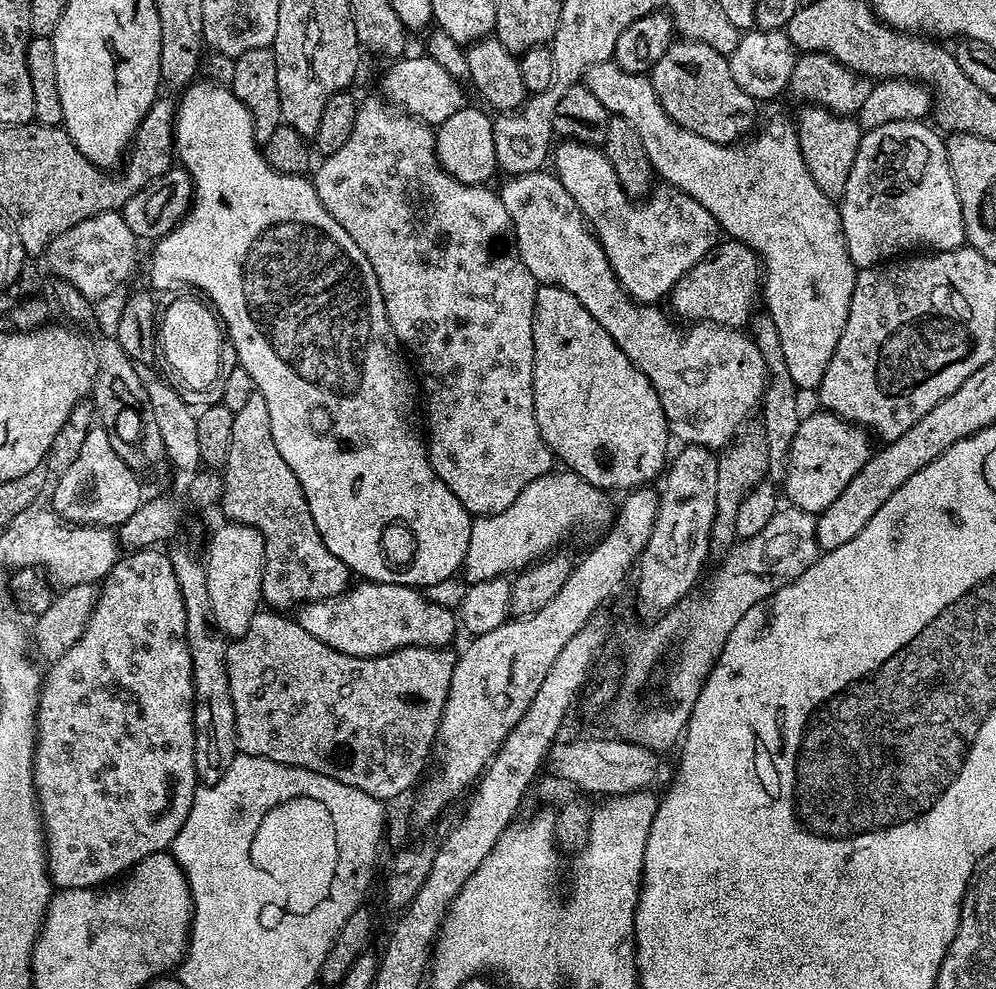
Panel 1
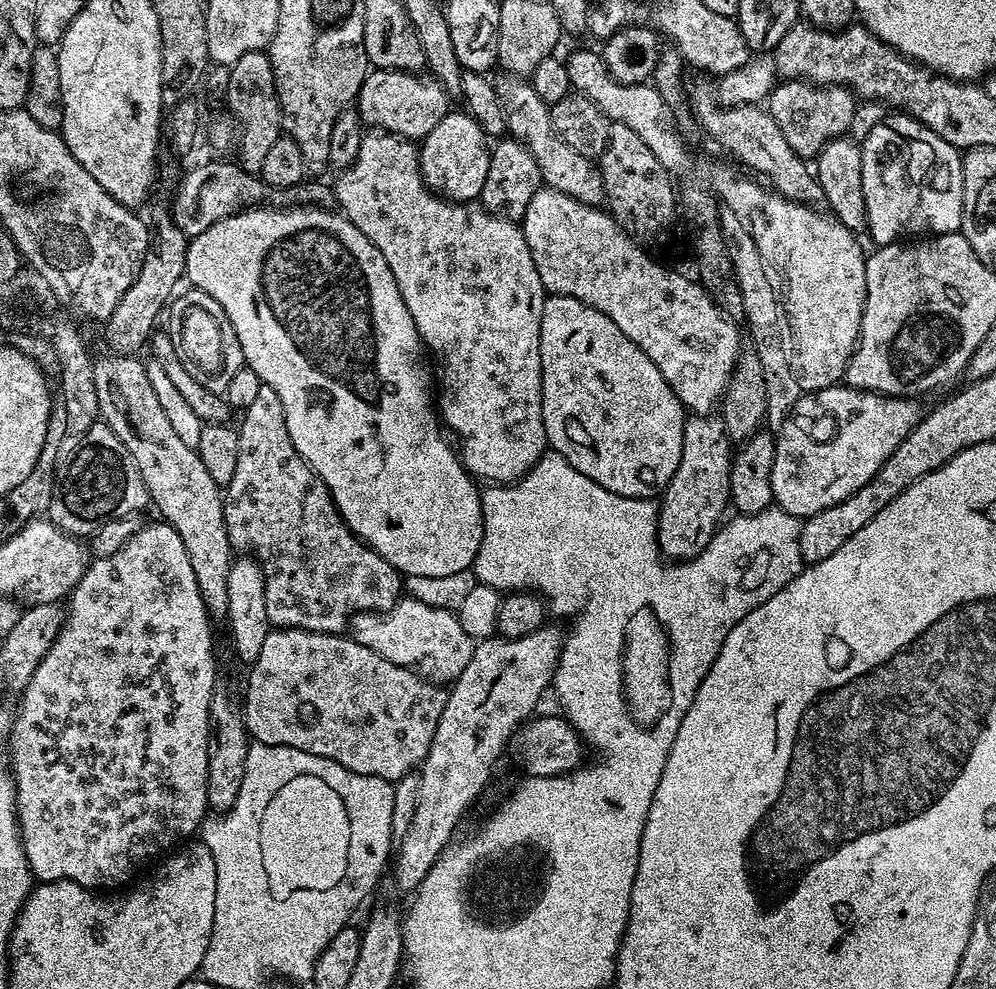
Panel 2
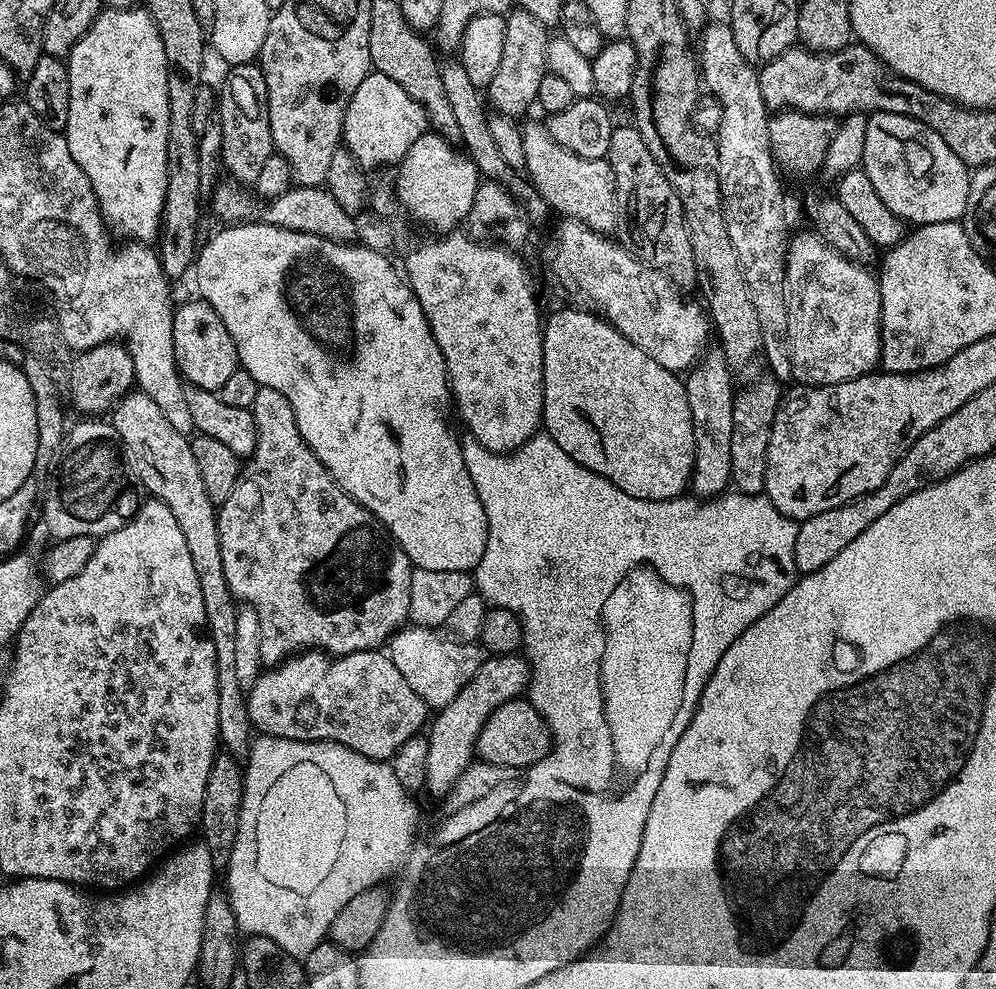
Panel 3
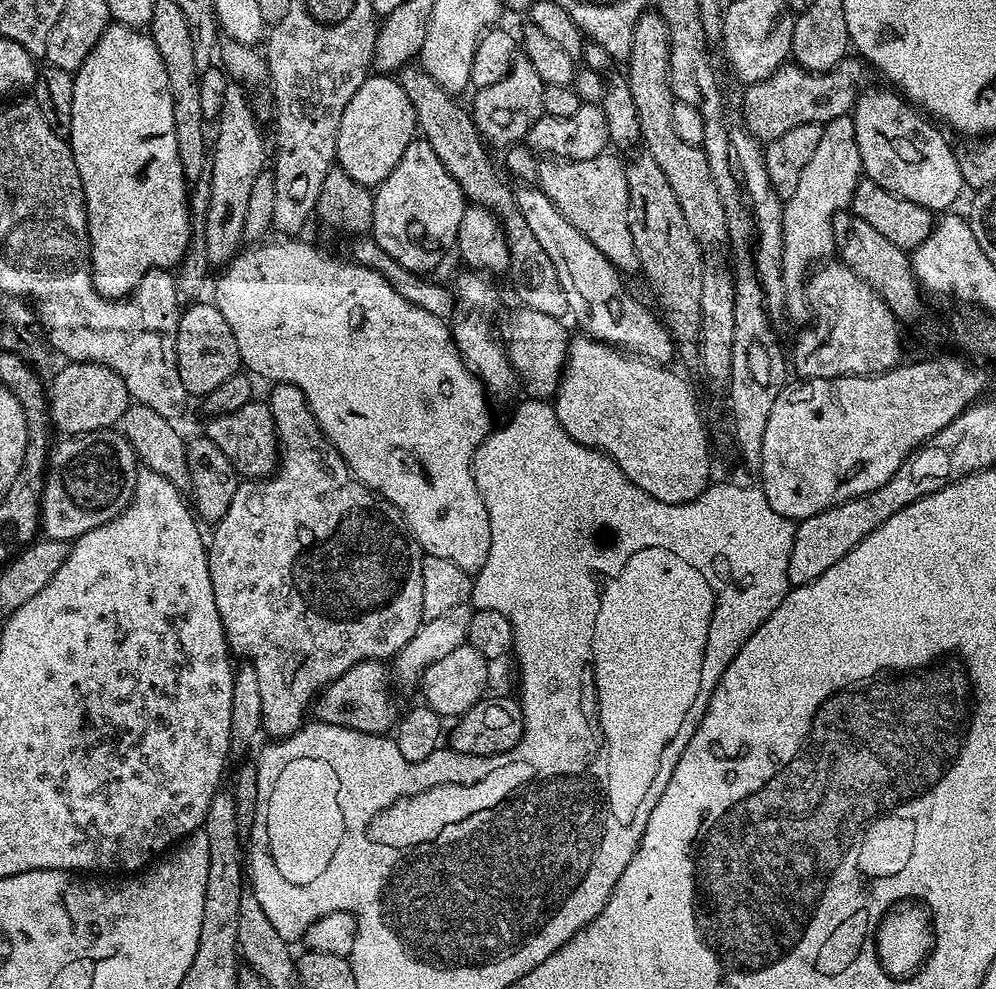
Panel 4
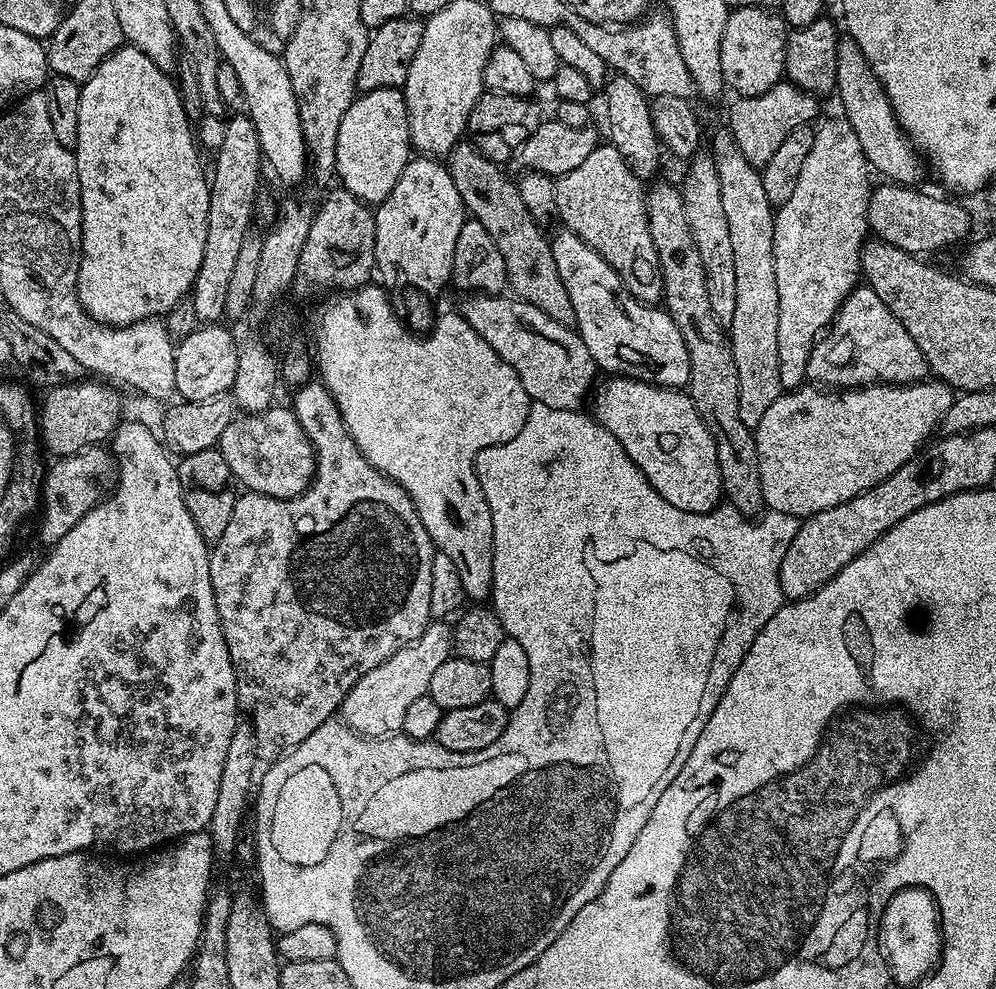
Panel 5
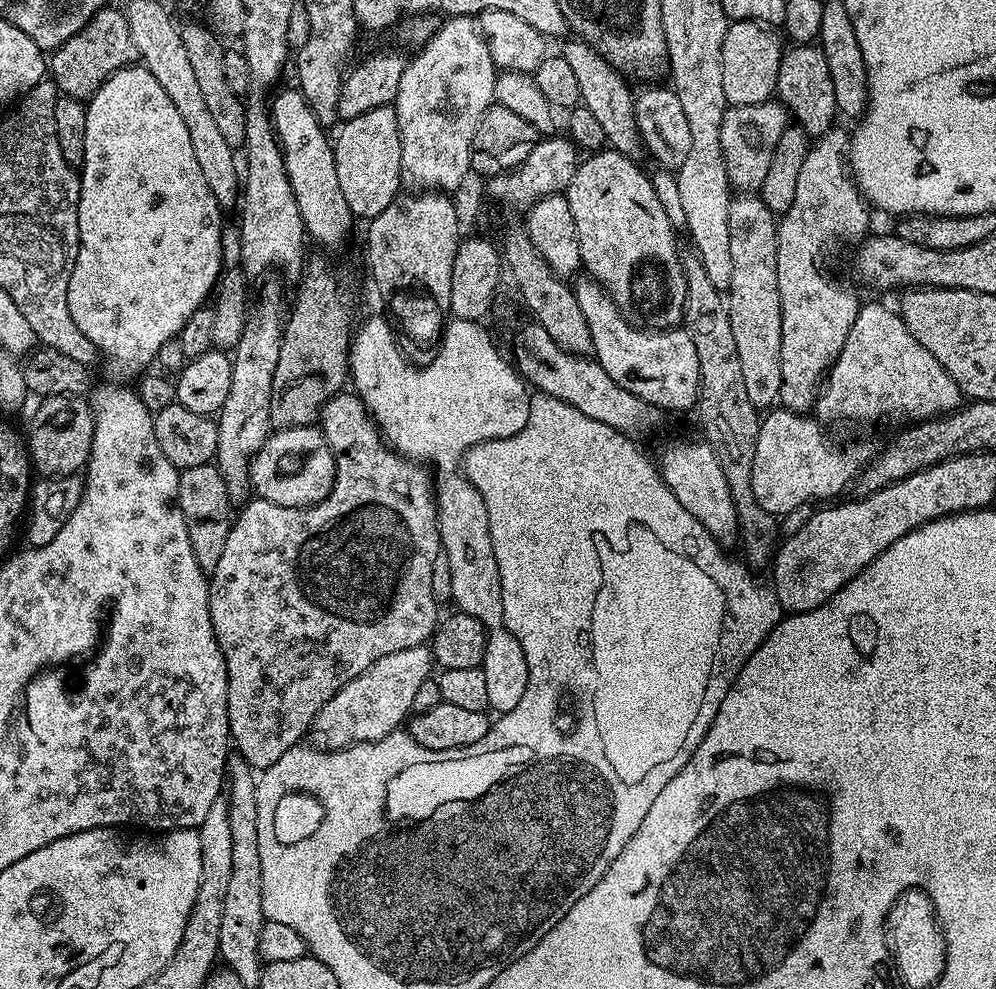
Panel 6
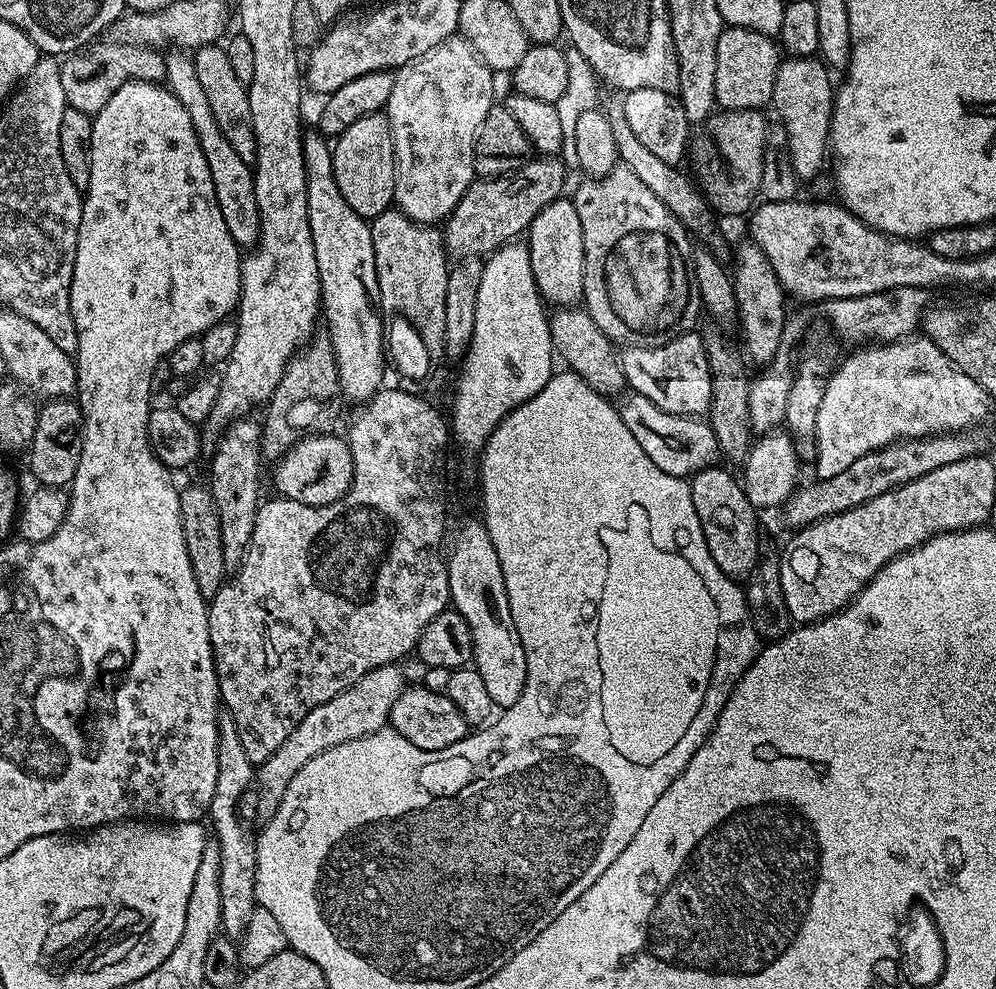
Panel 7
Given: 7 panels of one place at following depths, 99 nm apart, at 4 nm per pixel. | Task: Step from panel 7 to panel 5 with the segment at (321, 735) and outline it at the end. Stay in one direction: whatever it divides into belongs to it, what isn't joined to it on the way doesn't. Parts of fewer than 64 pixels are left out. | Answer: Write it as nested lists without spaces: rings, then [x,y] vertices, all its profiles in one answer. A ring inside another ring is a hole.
[[[430,622],[414,642],[402,650],[390,654],[386,662],[374,666],[370,674],[362,674],[358,682],[346,694],[338,709],[339,719],[347,728],[352,728],[359,736],[390,736],[400,732],[406,710],[418,698],[428,695],[430,678],[434,678],[438,666],[453,655],[453,625],[448,622]]]

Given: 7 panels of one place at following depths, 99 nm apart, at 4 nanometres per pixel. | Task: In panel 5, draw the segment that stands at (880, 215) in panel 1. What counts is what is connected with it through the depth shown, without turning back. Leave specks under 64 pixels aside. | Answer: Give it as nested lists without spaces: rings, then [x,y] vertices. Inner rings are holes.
[[[847,34],[841,35],[836,49],[838,58],[834,92],[835,95],[840,95],[844,119],[850,122],[850,126],[854,126],[854,134],[858,134],[862,154],[875,171],[877,168],[884,175],[881,177],[885,181],[905,186],[915,185],[916,179],[923,174],[925,165],[916,145],[896,121],[896,115],[890,106],[890,98],[886,98],[886,90],[882,82],[878,82],[870,62],[866,62],[866,54],[862,54],[858,42],[854,42]]]

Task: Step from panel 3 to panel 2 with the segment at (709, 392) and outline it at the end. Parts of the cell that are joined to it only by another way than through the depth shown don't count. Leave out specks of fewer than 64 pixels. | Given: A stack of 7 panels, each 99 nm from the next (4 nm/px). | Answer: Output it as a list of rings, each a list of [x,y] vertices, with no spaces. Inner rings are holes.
[[[689,415],[684,422],[682,462],[658,500],[656,541],[660,555],[672,562],[693,560],[710,542],[722,523],[720,515],[730,504],[728,487],[732,473],[733,445],[719,415]]]

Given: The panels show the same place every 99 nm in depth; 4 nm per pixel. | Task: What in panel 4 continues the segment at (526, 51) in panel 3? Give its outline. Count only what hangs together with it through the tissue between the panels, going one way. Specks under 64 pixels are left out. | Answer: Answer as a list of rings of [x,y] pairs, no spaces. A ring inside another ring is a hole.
[[[517,58],[510,66],[506,78],[494,82],[494,86],[475,89],[470,111],[472,121],[476,123],[476,129],[484,137],[489,145],[504,144],[511,146],[521,143],[527,137],[530,126],[538,122],[538,118],[544,115],[542,106],[542,94],[545,84],[542,78],[538,78],[538,70],[527,58]]]

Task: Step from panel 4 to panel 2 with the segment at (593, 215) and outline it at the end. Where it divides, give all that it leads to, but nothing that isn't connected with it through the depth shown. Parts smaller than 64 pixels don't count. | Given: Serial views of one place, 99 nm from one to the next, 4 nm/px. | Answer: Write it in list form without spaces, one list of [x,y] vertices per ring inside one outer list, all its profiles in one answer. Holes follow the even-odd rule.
[[[501,71],[499,75],[500,77],[495,77],[492,80],[492,85],[494,86],[494,94],[498,94],[498,102],[502,102],[502,110],[506,114],[507,135],[519,140],[521,144],[525,144],[530,150],[530,154],[534,154],[534,162],[538,162],[541,181],[547,187],[558,190],[575,200],[580,200],[583,204],[603,205],[606,197],[604,179],[600,176],[599,167],[589,157],[578,154],[578,150],[566,146],[566,142],[562,142],[562,138],[558,138],[558,130],[554,130],[552,125],[551,107],[546,102],[542,102],[542,98],[538,98],[538,94],[534,94],[532,83],[523,76],[514,76],[506,71]]]

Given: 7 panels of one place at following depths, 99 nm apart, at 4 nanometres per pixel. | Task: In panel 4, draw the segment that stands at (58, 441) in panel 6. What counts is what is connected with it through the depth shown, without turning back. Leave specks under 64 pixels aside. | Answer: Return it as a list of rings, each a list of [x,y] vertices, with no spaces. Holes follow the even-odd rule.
[[[68,362],[56,372],[47,389],[51,427],[65,437],[107,432],[123,421],[130,403],[126,382],[110,366],[94,362]]]

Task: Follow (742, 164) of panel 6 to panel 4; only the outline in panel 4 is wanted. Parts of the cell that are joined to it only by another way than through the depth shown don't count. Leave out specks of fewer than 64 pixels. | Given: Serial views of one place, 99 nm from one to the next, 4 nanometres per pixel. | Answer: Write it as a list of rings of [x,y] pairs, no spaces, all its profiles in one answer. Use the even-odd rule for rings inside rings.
[[[845,58],[828,72],[808,72],[795,62],[786,62],[770,78],[749,84],[744,91],[743,127],[761,142],[782,138],[786,130],[803,124],[825,125],[834,118],[849,115],[856,106],[866,81],[863,80],[866,64],[863,59]]]

